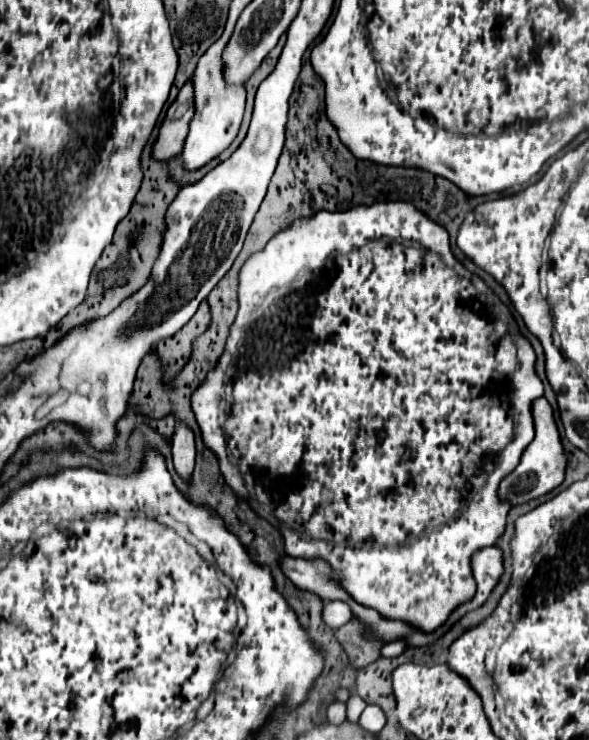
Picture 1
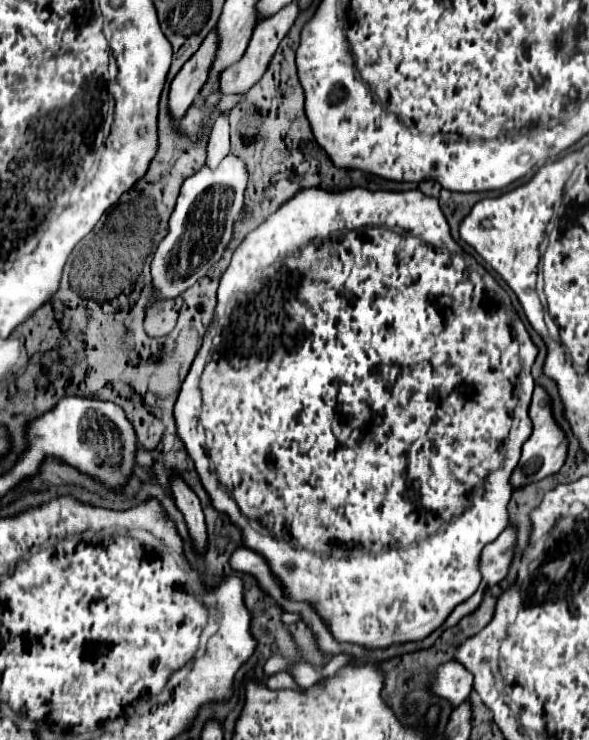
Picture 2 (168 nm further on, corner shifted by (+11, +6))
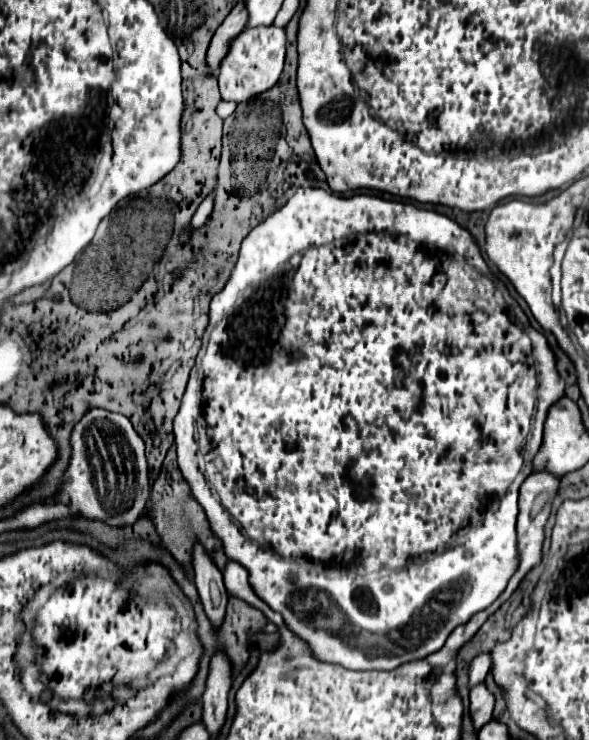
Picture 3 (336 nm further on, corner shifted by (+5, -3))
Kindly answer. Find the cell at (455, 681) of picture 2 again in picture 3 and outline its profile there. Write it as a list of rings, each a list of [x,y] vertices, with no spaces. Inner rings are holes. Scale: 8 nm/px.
[[[478,654],[468,668],[468,688],[474,688],[476,684],[484,682],[488,670],[490,670],[490,654]]]

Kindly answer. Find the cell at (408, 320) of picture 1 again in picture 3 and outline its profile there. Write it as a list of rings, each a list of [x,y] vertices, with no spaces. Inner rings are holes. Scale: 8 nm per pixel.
[[[300,188],[278,212],[244,238],[228,284],[210,302],[209,324],[220,324],[216,328],[208,325],[204,333],[197,356],[204,355],[200,374],[192,374],[180,412],[174,418],[178,466],[190,482],[194,498],[206,510],[214,534],[222,538],[226,556],[250,570],[254,592],[272,610],[280,612],[290,630],[306,638],[314,656],[324,662],[350,670],[394,670],[404,662],[422,660],[440,650],[456,626],[488,608],[514,574],[518,488],[532,472],[532,458],[542,444],[546,412],[564,396],[564,382],[558,376],[556,358],[546,338],[526,324],[522,314],[514,316],[504,298],[495,298],[500,292],[495,294],[496,284],[484,276],[488,271],[472,234],[436,210],[370,194],[340,198],[322,188]],[[438,252],[460,254],[466,261]],[[356,632],[368,634],[372,642],[358,642]]]

